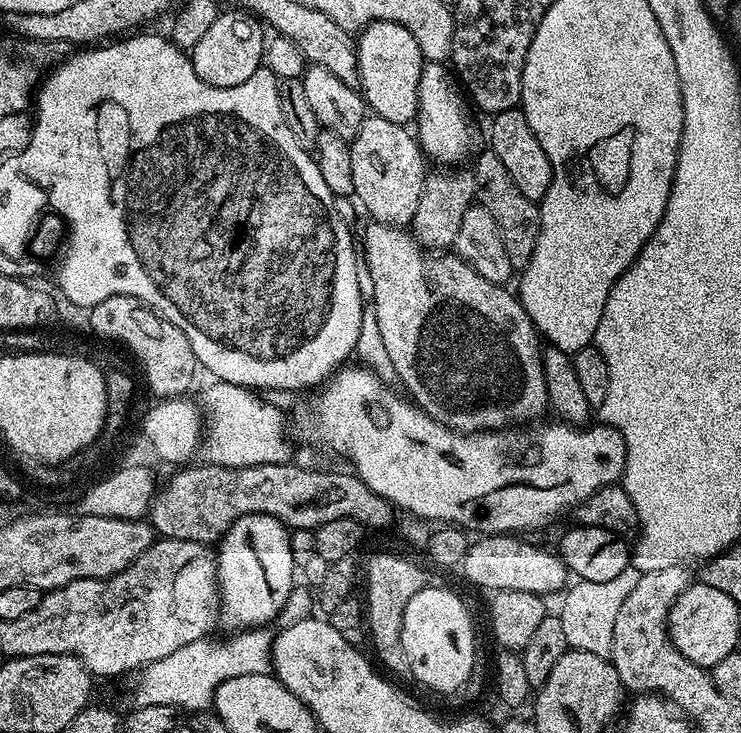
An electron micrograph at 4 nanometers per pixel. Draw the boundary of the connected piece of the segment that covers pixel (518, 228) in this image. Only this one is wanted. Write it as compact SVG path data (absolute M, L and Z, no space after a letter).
M484 150L484 153L477 158L476 165L471 165L470 171L474 174L476 183L476 200L480 206L490 212L491 217L498 224L503 245L506 246L507 257L510 258L510 266L514 270L523 270L530 262L530 258L534 258L534 246L538 246L539 203L526 198L526 194L522 194L522 190L514 186L506 166L502 166L498 154L494 154L491 150Z

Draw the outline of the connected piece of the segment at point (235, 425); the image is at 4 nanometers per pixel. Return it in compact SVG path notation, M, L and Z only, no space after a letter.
M212 382L204 392L202 412L206 417L206 435L202 440L203 459L210 464L227 468L245 468L259 464L282 464L289 459L288 444L284 441L284 416L272 404L263 400L263 395L250 388L239 388L236 384Z

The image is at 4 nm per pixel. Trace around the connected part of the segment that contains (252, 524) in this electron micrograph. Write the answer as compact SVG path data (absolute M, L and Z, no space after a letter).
M246 514L226 530L215 549L221 629L229 628L232 634L243 629L263 629L283 613L298 575L294 554L290 554L289 531L278 518L266 514Z

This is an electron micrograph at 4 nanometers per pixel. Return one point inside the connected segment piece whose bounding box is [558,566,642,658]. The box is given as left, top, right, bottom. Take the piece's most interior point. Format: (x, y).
(589, 610)

